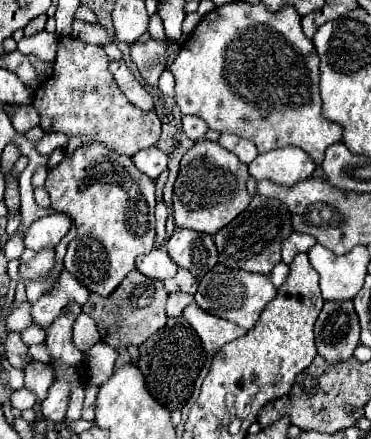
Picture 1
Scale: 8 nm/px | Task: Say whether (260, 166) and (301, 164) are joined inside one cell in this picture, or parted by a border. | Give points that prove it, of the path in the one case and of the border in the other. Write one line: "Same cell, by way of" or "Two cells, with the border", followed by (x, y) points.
Same cell, by way of (281, 162)

